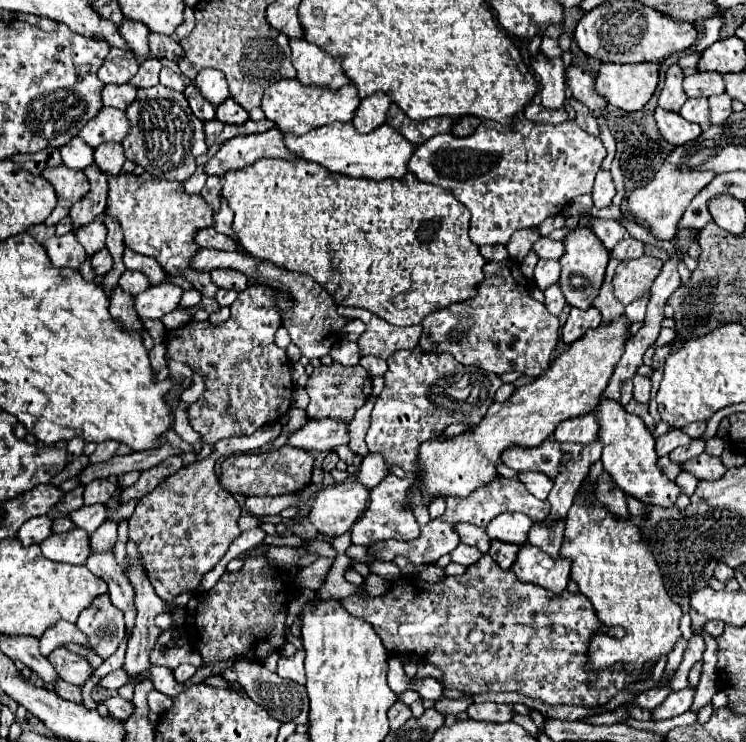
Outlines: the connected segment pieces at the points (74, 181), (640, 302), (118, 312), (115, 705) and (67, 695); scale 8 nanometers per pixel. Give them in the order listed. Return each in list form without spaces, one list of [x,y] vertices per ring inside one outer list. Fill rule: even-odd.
[[[56,165],[54,169],[44,169],[42,177],[54,185],[56,195],[58,195],[58,205],[54,207],[54,211],[50,213],[50,217],[44,223],[56,225],[62,217],[68,215],[70,207],[90,191],[90,183],[88,183],[88,177],[84,175],[84,171],[68,169],[66,165]]]
[[[646,293],[644,297],[636,299],[634,303],[630,303],[630,305],[626,307],[626,315],[628,315],[628,319],[630,319],[632,323],[636,323],[636,321],[644,321],[648,301],[650,301],[650,293]]]
[[[118,285],[114,287],[114,293],[110,295],[110,315],[118,321],[124,323],[126,331],[142,331],[142,323],[134,311],[134,297],[130,293],[122,293],[122,289],[118,289]]]
[[[116,695],[116,697],[106,699],[104,703],[106,703],[106,707],[108,707],[110,715],[112,715],[112,717],[118,717],[120,721],[130,719],[130,715],[134,713],[134,705],[132,705],[132,701],[126,701],[126,699],[118,697],[118,695]]]
[[[58,679],[58,685],[54,685],[54,693],[62,699],[68,699],[68,701],[74,701],[74,703],[82,703],[82,689],[76,687],[76,685],[70,685],[62,679]]]

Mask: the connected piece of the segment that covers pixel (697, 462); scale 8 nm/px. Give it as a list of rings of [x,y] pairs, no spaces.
[[[702,453],[690,461],[684,463],[684,469],[688,473],[692,473],[694,477],[698,479],[706,479],[706,481],[712,481],[712,479],[718,479],[726,473],[726,467],[722,465],[720,457],[712,457],[708,453]]]

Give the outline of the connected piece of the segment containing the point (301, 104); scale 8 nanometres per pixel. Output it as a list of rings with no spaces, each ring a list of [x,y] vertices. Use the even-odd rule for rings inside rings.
[[[282,79],[274,83],[262,99],[262,111],[266,119],[274,121],[278,129],[284,133],[304,135],[310,129],[318,129],[322,125],[330,125],[334,121],[352,121],[354,113],[360,105],[360,97],[356,95],[356,85],[348,83],[342,89],[322,89],[316,85],[302,85],[296,79]]]

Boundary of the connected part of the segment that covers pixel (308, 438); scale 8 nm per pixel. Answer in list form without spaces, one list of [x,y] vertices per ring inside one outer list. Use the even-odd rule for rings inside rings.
[[[310,419],[300,431],[290,437],[290,445],[312,453],[332,451],[334,447],[348,443],[346,421],[338,419]]]

